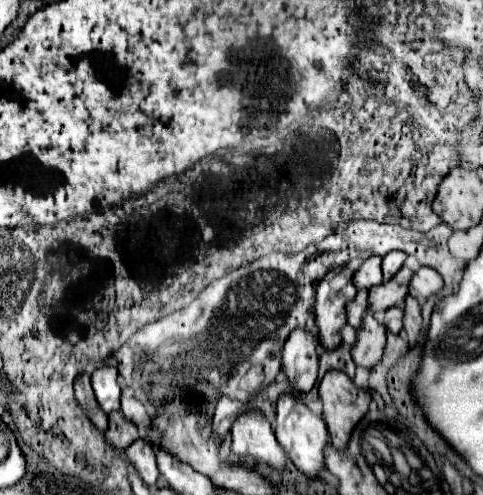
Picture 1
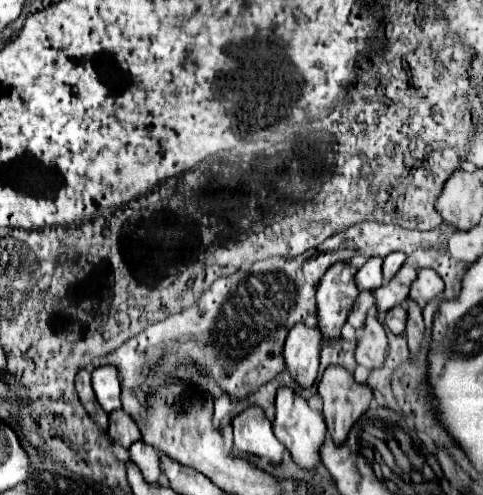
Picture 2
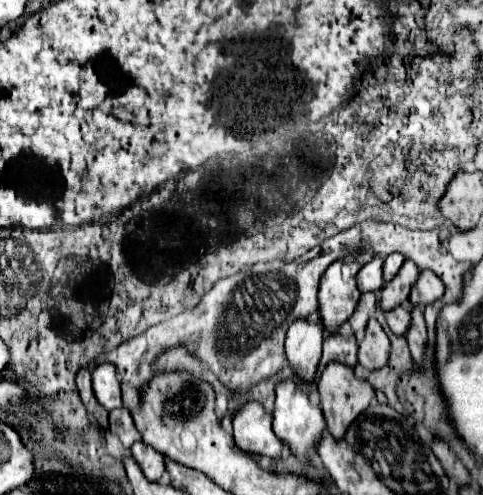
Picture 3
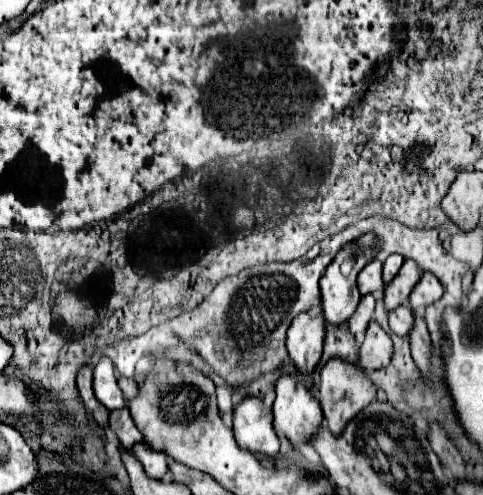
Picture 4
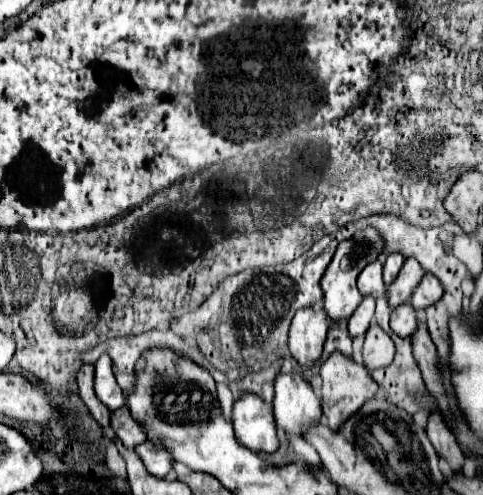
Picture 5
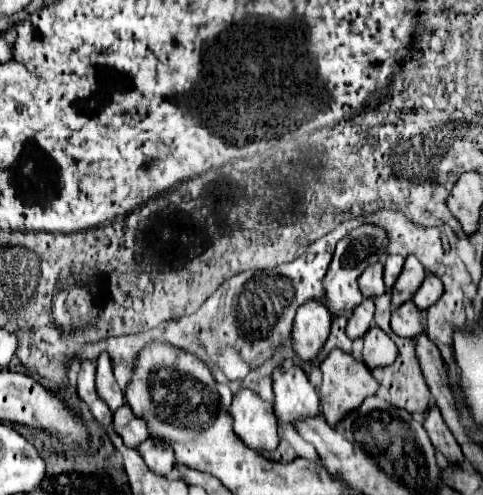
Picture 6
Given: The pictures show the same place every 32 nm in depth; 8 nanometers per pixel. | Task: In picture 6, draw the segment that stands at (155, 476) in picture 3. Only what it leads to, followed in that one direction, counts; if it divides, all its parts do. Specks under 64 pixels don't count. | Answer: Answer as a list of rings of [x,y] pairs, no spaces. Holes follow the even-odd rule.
[[[148,438],[146,442],[142,442],[138,446],[138,452],[142,454],[148,468],[152,468],[156,474],[166,476],[166,474],[172,472],[172,468],[174,468],[174,452],[172,452],[170,444],[162,442],[162,440]]]

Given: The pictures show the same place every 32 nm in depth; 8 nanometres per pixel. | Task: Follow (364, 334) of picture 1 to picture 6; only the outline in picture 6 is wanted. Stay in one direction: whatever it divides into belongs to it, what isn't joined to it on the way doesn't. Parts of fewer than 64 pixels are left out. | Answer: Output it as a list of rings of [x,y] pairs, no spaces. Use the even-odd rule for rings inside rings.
[[[372,326],[366,336],[364,336],[364,364],[368,368],[376,366],[388,366],[396,360],[398,348],[396,344],[388,338],[388,334],[380,332],[380,328]]]

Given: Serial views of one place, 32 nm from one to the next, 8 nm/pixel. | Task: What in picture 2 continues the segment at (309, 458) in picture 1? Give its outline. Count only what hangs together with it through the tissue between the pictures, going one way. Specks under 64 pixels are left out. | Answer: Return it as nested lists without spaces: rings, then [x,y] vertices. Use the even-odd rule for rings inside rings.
[[[280,386],[276,394],[276,416],[274,416],[274,434],[292,454],[296,464],[312,470],[320,458],[320,444],[326,438],[326,424],[318,410],[308,406],[308,400],[296,392],[294,386]]]

